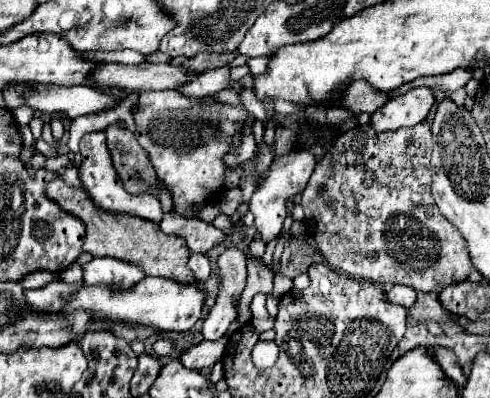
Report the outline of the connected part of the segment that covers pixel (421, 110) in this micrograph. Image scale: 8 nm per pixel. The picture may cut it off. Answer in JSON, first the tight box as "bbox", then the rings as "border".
{"bbox":[371,88,435,132],"border":[[[413,88],[401,96],[395,96],[387,102],[387,106],[379,108],[371,116],[371,126],[379,132],[383,130],[397,130],[401,126],[415,126],[423,122],[431,106],[435,104],[435,94],[431,88]]]}

